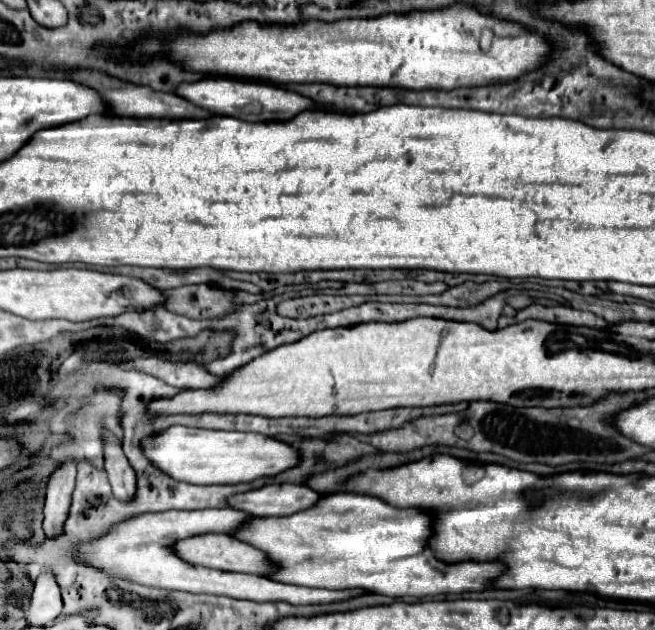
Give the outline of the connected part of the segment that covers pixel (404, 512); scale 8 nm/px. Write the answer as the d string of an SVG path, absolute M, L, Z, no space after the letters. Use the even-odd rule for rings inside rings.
M339 493L323 495L313 507L287 515L287 517L251 517L239 525L233 533L235 539L253 545L263 551L273 569L267 579L301 585L311 589L367 589L371 593L383 593L391 597L425 597L441 593L463 593L463 591L483 591L489 583L499 577L503 567L499 563L459 563L447 565L437 561L427 549L427 537L431 535L431 517L419 509L395 509L377 497Z

